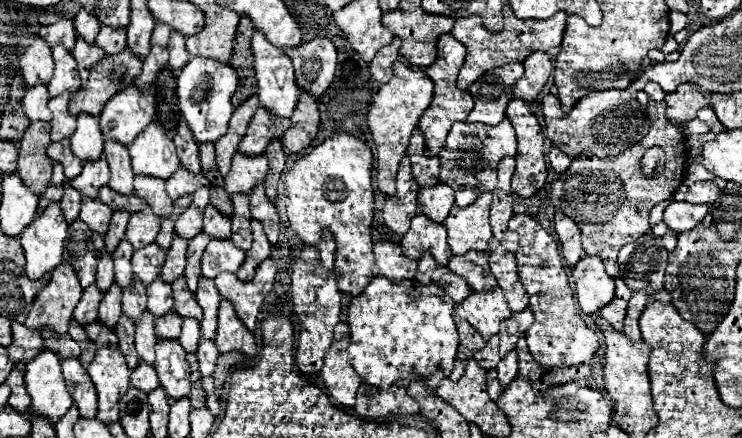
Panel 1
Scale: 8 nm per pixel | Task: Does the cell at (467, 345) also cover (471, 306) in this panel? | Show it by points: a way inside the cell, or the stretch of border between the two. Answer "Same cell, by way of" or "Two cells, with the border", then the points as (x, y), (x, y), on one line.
Two cells, with the border (455, 320), (467, 321), (470, 325), (472, 325), (474, 329), (476, 329), (476, 331), (485, 339), (485, 341)

